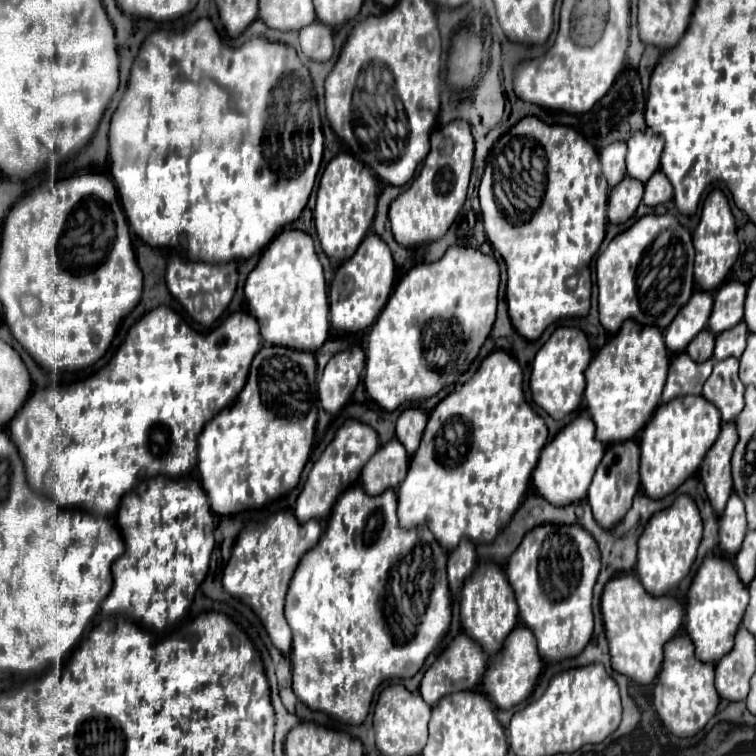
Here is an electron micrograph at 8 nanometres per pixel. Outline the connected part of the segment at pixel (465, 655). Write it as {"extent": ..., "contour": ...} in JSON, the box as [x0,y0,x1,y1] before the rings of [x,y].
{"extent":[420,634,486,706],"contour":[[[458,634],[452,644],[436,658],[436,662],[426,670],[422,684],[420,684],[420,696],[426,700],[426,704],[434,706],[438,700],[450,692],[460,690],[474,690],[474,686],[480,682],[482,674],[486,670],[486,654],[482,652],[482,646],[476,640],[470,640],[466,634]]]}

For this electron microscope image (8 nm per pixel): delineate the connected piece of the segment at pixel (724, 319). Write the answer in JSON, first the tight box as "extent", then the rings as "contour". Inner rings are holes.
{"extent":[708,282,746,334],"contour":[[[726,282],[714,294],[714,312],[710,316],[708,330],[722,334],[724,330],[734,328],[744,316],[744,298],[746,286],[738,282]]]}

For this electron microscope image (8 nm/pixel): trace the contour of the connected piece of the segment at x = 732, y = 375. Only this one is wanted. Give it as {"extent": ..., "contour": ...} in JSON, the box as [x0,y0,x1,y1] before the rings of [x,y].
{"extent":[702,358,744,424],"contour":[[[726,358],[714,364],[714,372],[704,384],[702,396],[712,402],[720,414],[722,424],[728,424],[744,408],[744,384],[738,378],[738,360]]]}

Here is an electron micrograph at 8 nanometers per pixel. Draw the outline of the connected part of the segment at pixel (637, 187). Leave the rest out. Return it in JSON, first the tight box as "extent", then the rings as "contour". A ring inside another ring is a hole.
{"extent":[608,176,644,224],"contour":[[[626,176],[618,188],[612,188],[610,200],[608,200],[608,220],[612,224],[624,224],[638,208],[642,200],[644,184],[640,180],[634,180]]]}

